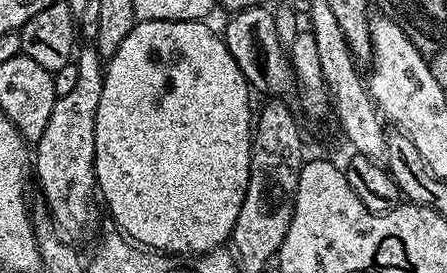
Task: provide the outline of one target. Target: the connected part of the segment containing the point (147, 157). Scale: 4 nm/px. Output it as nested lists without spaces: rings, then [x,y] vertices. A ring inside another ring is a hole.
[[[137,21],[136,27],[122,40],[122,45],[118,52],[114,52],[112,58],[107,59],[106,69],[104,72],[104,87],[102,88],[102,100],[98,100],[98,112],[96,113],[96,185],[98,187],[99,197],[108,205],[108,210],[112,213],[112,218],[116,221],[115,229],[123,234],[125,238],[149,249],[166,254],[175,254],[177,256],[195,256],[204,254],[207,250],[214,250],[223,247],[231,239],[234,220],[238,220],[238,212],[242,208],[242,200],[246,196],[248,187],[248,177],[250,176],[250,160],[252,159],[252,131],[254,129],[254,106],[252,110],[252,98],[250,87],[244,77],[243,72],[238,68],[234,56],[226,48],[223,37],[216,34],[210,27],[204,26],[203,21],[198,22],[142,22]]]

